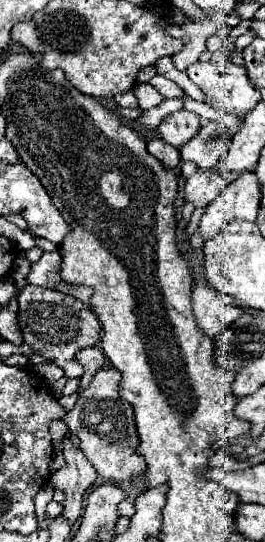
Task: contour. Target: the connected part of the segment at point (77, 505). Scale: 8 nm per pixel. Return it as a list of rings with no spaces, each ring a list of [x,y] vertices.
[[[63,440],[63,454],[65,454],[65,468],[57,470],[51,476],[51,482],[55,484],[57,490],[63,490],[67,494],[67,500],[63,502],[63,512],[61,518],[67,518],[67,522],[75,524],[77,518],[81,516],[81,506],[83,506],[83,494],[89,486],[93,486],[97,472],[91,466],[91,462],[85,458],[85,454],[77,448],[71,446],[71,440]]]

